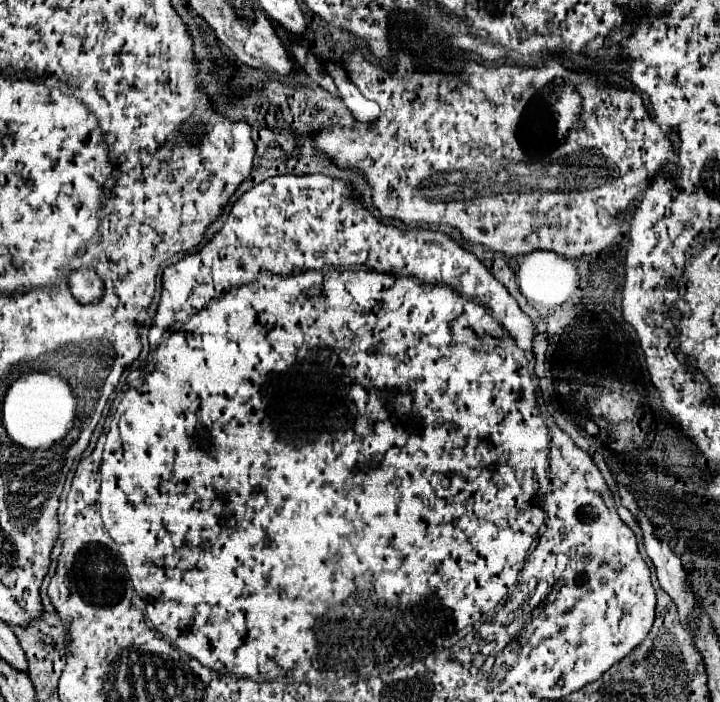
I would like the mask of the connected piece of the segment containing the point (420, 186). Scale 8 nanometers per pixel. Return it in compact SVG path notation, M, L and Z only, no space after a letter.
M398 51L398 61L396 61L394 71L386 71L378 65L368 63L360 53L352 53L350 61L346 65L348 77L366 99L372 99L378 103L380 117L372 125L356 121L352 129L342 129L342 127L322 129L314 137L318 151L332 157L340 169L352 169L352 171L366 175L368 183L374 189L374 205L380 209L380 213L384 217L400 219L406 225L424 223L424 221L436 223L436 225L444 223L444 225L456 227L466 241L480 243L486 249L492 249L492 251L498 251L498 253L504 253L510 257L524 255L524 253L530 253L536 249L554 251L562 257L568 257L568 259L570 257L584 257L584 255L598 253L598 251L602 251L618 241L618 237L622 233L622 225L628 221L628 215L632 211L632 205L634 207L638 205L638 201L642 199L642 193L654 181L656 173L666 163L670 163L674 159L672 143L668 141L668 137L658 137L660 127L650 119L648 111L644 109L642 99L636 93L624 91L620 87L604 87L602 83L596 83L594 77L590 77L586 73L564 69L558 59L550 59L540 69L506 67L506 65L498 67L498 69L486 69L484 65L474 63L474 65L468 65L466 73L460 73L460 75L424 73L424 71L416 71L414 67L416 67L416 61L404 51Z

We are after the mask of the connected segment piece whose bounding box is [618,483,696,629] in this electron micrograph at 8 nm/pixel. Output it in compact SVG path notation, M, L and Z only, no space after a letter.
M618 483L618 493L620 493L620 499L622 499L622 505L634 515L636 523L642 529L644 549L646 549L650 561L654 563L654 569L656 569L656 577L660 581L660 587L674 599L674 603L678 605L678 611L680 611L682 625L688 629L686 617L696 607L696 601L694 601L692 593L686 589L686 575L684 575L684 567L680 563L680 557L674 555L674 551L662 539L658 539L654 535L654 525L638 509L638 503L636 503L630 487Z

